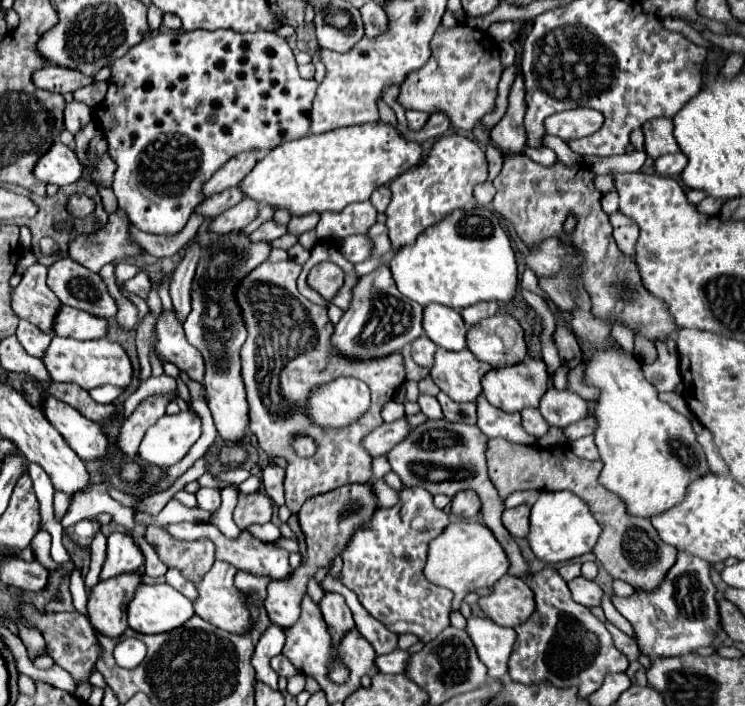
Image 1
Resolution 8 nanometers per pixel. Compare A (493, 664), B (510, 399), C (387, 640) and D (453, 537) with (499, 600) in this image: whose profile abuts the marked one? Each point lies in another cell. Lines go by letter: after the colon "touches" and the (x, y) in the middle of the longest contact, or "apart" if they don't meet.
A: touches (498, 623)
B: apart
C: apart
D: touches (499, 578)

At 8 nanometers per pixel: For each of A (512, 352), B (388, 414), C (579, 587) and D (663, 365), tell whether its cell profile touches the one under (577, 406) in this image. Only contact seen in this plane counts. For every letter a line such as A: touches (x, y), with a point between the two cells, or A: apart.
A: apart
B: apart
C: apart
D: apart

